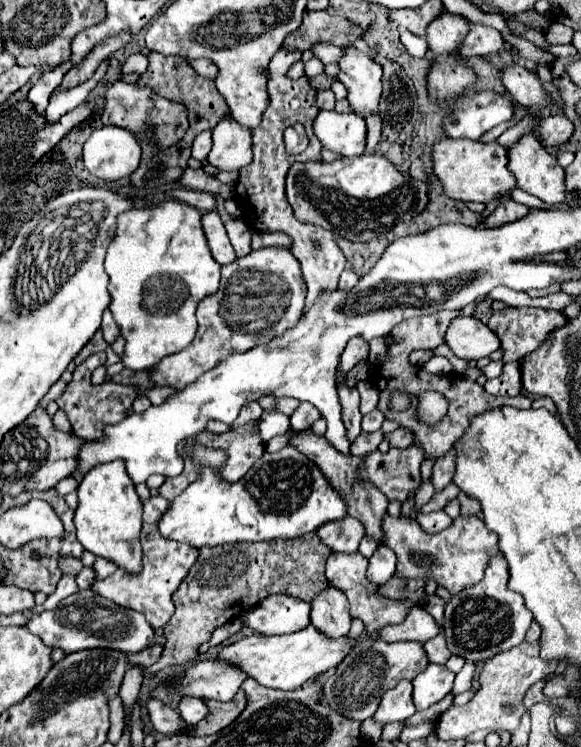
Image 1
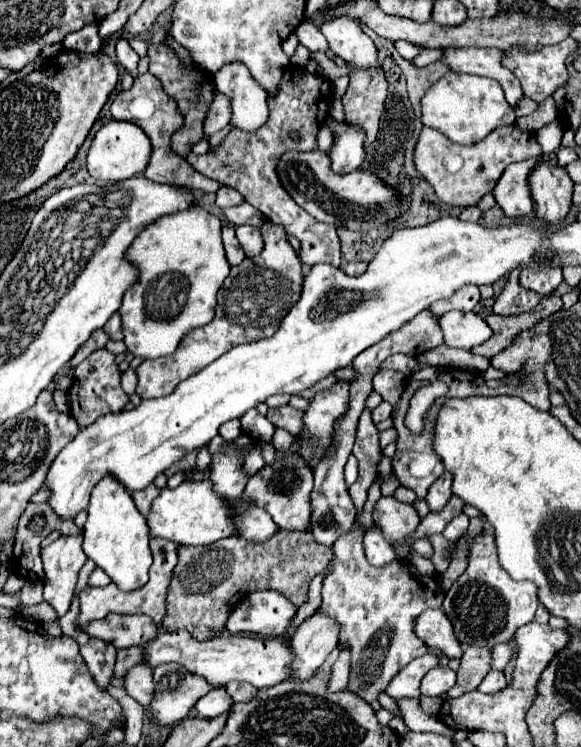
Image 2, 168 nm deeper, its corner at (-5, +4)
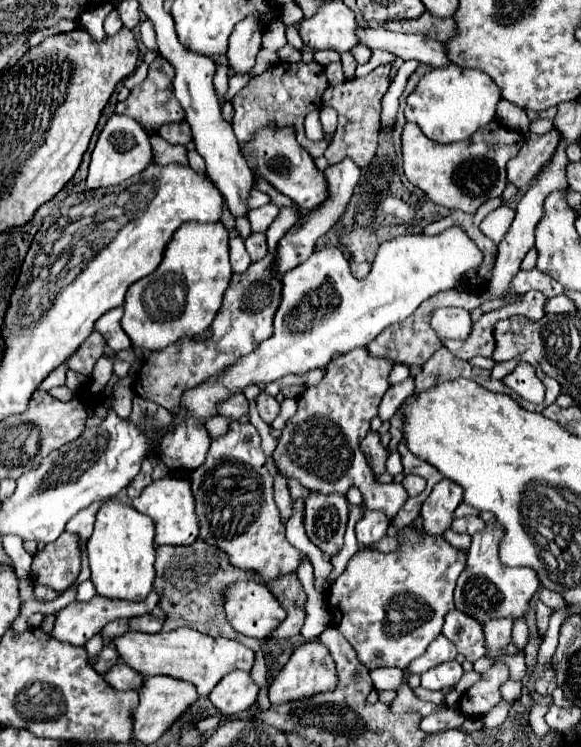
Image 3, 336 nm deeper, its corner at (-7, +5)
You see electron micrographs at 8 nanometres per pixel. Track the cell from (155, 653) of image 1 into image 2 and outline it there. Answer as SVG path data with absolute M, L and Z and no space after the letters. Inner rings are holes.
M132 646L132 648L120 648L116 654L116 664L114 664L114 676L122 678L124 672L136 664L142 662L142 646Z

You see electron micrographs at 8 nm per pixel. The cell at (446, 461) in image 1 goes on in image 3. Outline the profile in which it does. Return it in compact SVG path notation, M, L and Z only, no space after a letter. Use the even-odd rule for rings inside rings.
M442 479L434 485L432 493L422 505L424 531L432 537L442 535L452 525L452 513L462 501L462 487L458 487L450 479Z

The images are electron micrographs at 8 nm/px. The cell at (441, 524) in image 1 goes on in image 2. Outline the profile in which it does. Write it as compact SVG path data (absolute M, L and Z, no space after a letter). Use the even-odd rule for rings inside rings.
M460 514L460 516L456 516L456 518L446 526L446 530L444 530L442 534L444 534L444 538L448 538L450 542L456 542L458 538L462 538L462 536L466 534L466 530L468 530L468 516L466 516L466 514Z

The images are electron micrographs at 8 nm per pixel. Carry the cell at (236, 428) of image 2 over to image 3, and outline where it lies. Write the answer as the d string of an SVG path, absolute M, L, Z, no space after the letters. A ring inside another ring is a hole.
M212 417L210 421L206 421L206 431L208 435L214 439L214 437L220 437L220 435L226 435L230 431L230 425L234 423L234 419L228 419L228 417Z

